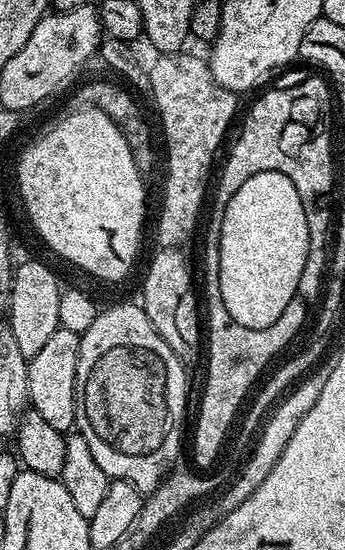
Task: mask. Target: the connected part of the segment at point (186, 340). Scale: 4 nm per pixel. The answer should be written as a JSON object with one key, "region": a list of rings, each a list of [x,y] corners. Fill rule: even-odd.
{"region":[[[159,248],[148,265],[140,304],[154,325],[155,331],[185,365],[191,365],[202,351],[202,319],[198,317],[200,303],[192,287],[192,275],[188,263],[179,248]]]}

